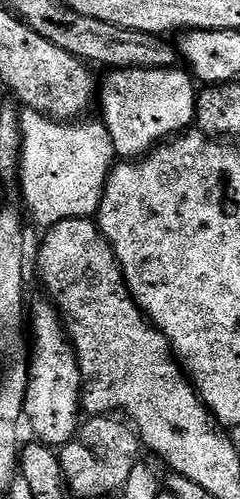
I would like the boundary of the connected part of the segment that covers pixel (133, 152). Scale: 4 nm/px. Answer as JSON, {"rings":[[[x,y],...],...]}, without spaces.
{"rings":[[[175,67],[124,71],[111,69],[104,75],[107,76],[101,79],[97,103],[103,106],[101,122],[112,138],[116,156],[134,161],[146,155],[152,147],[184,134],[190,128],[187,126],[195,123],[197,87],[186,70]]]}

